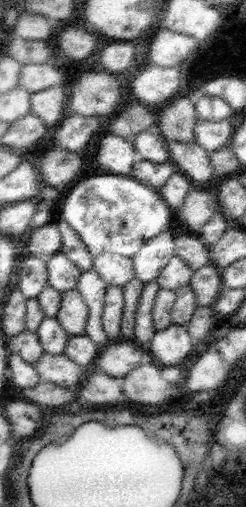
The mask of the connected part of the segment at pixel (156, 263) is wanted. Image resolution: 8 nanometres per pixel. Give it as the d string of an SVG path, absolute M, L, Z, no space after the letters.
M169 231L151 237L130 257L134 266L134 277L144 283L155 281L174 256L174 238Z

